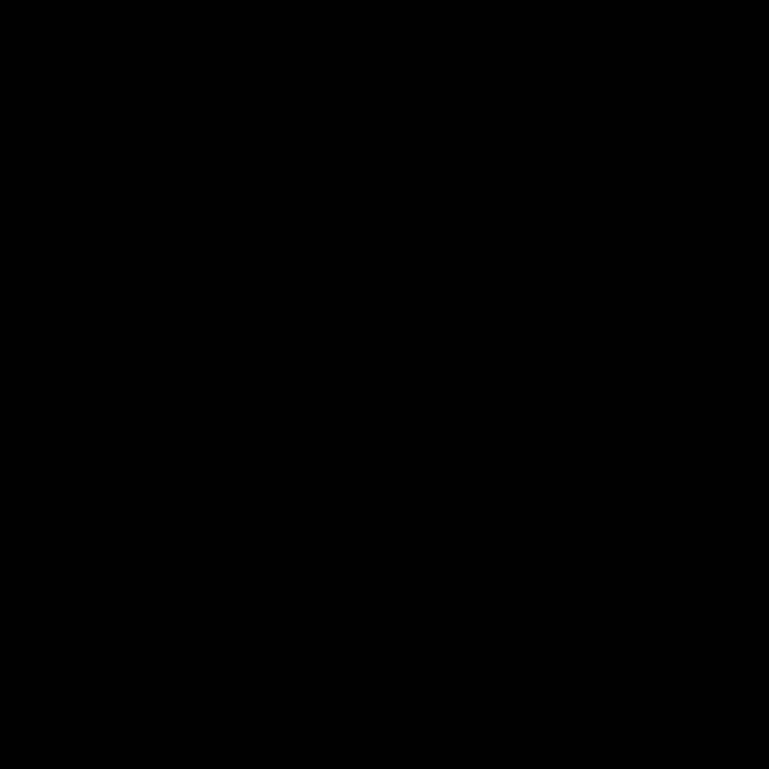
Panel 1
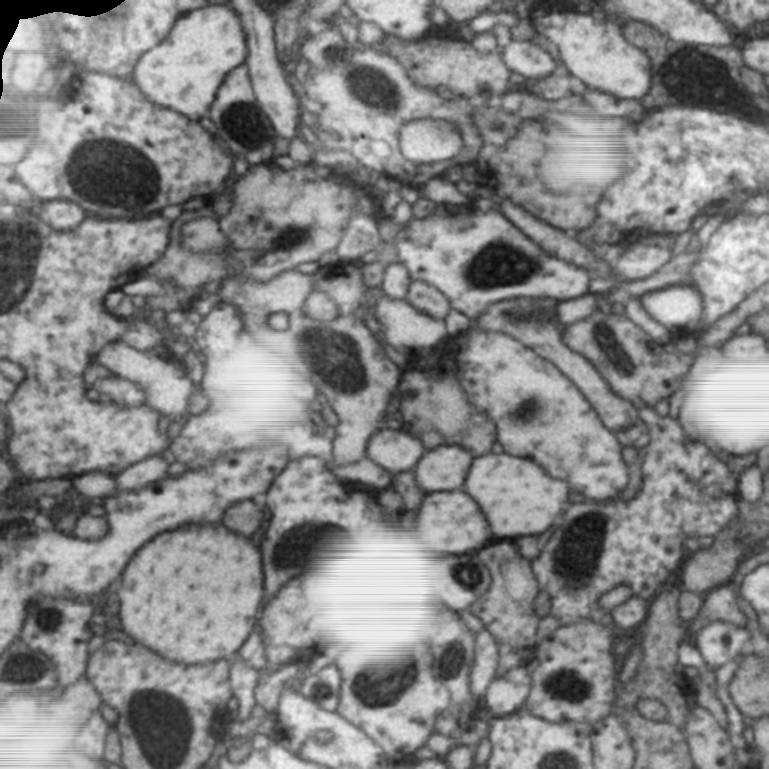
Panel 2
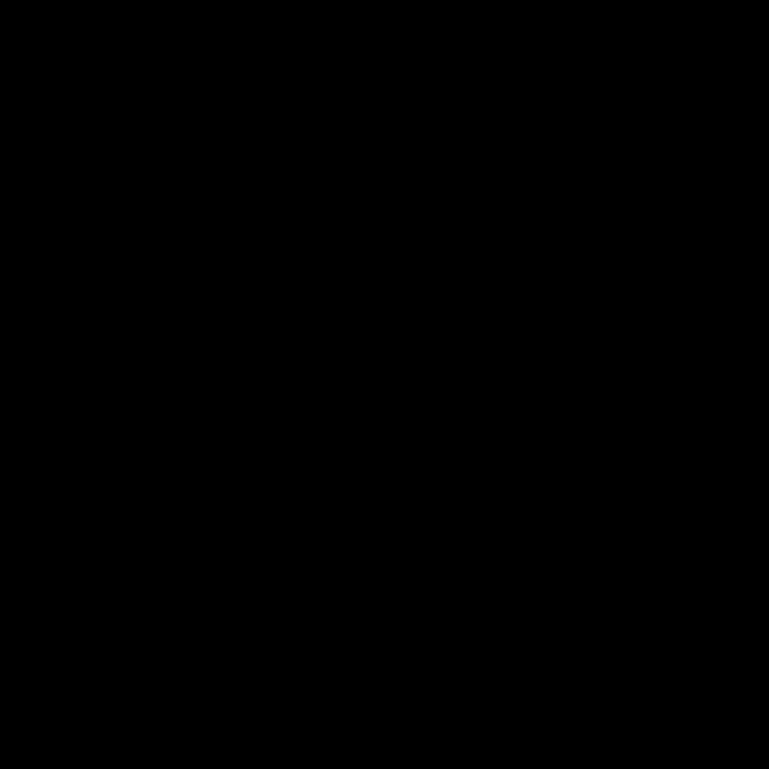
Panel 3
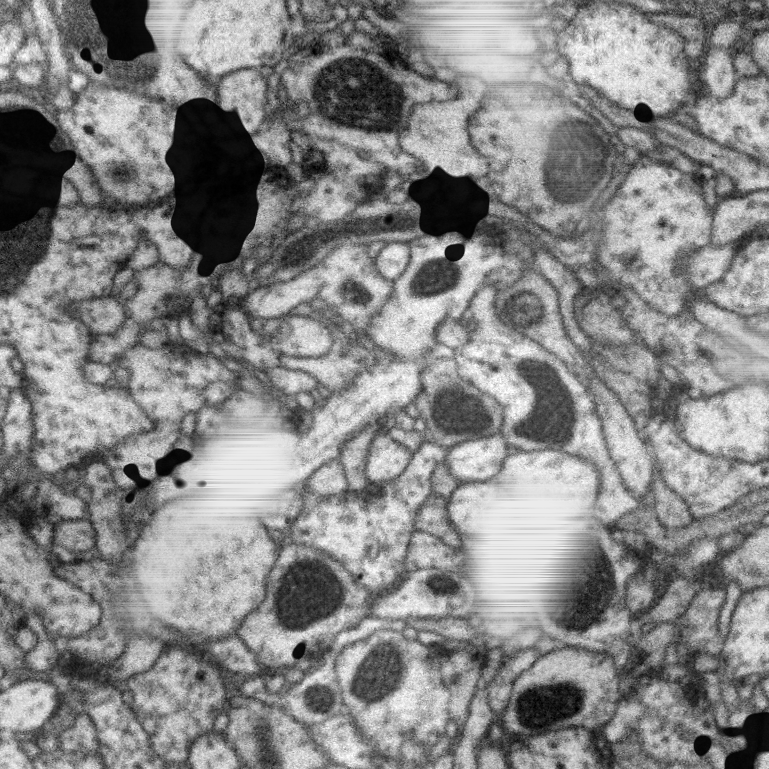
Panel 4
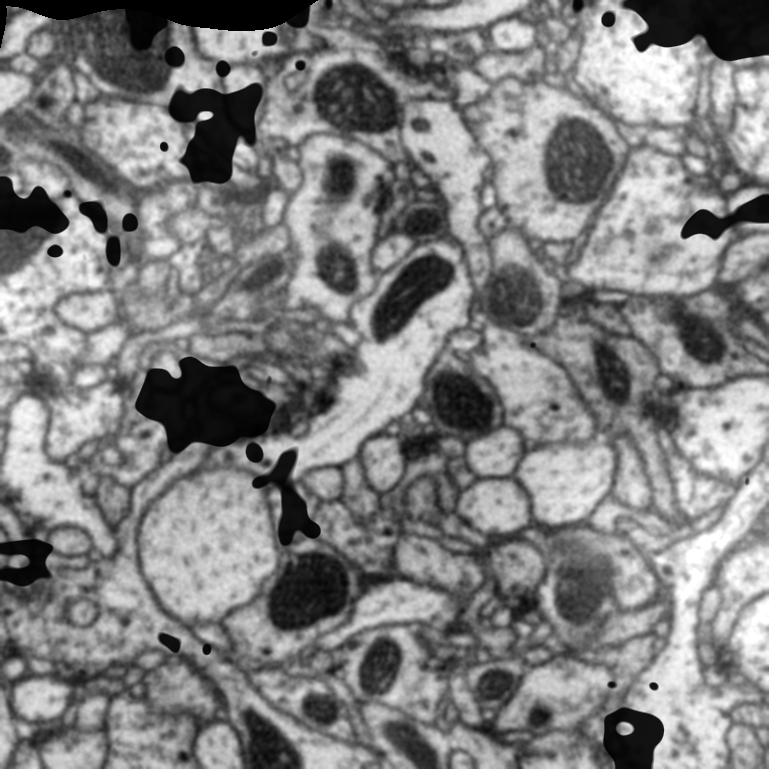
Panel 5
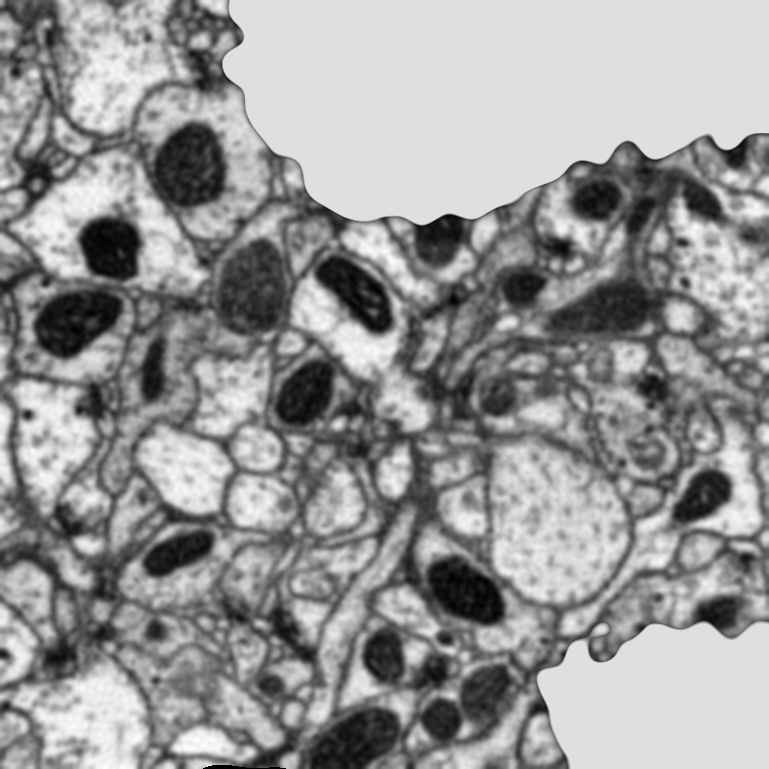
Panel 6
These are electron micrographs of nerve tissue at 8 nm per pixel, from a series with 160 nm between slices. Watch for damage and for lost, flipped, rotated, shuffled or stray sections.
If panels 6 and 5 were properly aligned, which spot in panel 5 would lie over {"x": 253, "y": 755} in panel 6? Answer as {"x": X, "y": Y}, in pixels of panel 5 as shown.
{"x": 515, "y": 755}

